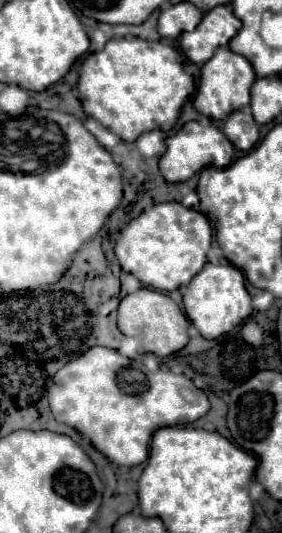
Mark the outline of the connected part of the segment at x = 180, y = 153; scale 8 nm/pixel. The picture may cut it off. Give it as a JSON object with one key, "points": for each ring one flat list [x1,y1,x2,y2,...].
{"points":[[199,122,183,124,175,134,171,134,165,140,165,144,167,144,167,150,159,158,159,172,167,182,185,182,205,166,225,168,231,164,235,156,235,148,217,126,201,126]]}

